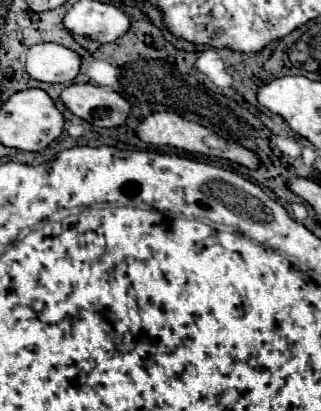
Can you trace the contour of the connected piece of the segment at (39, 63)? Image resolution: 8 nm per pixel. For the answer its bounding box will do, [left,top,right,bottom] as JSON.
[25,43,81,83]

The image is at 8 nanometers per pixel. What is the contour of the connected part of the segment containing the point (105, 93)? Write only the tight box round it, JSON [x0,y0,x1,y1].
[61,83,131,127]

